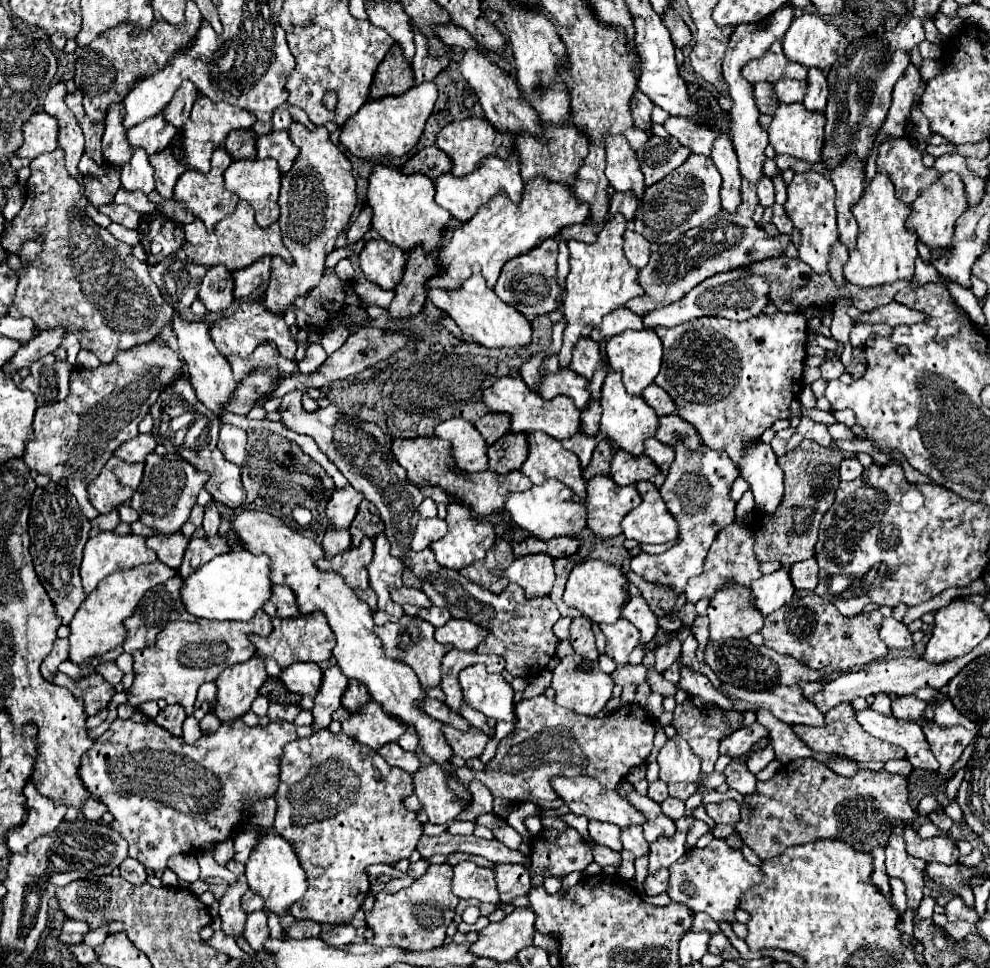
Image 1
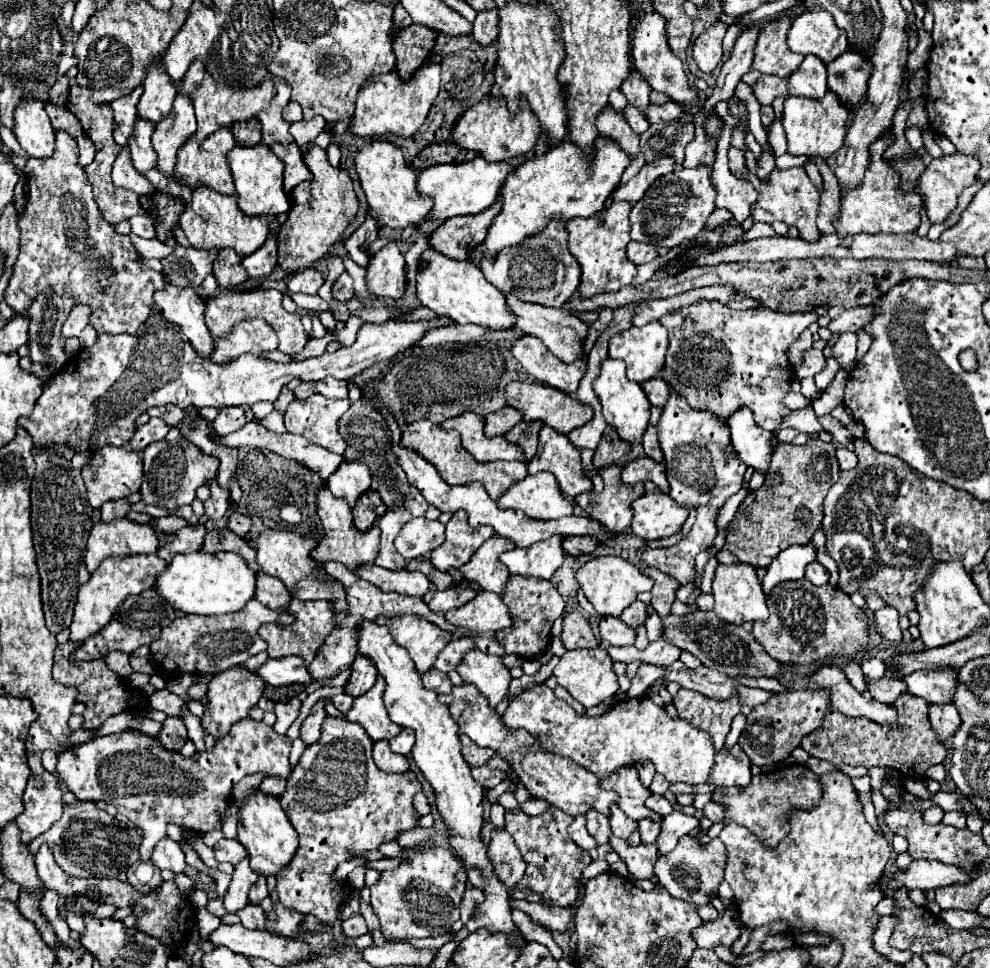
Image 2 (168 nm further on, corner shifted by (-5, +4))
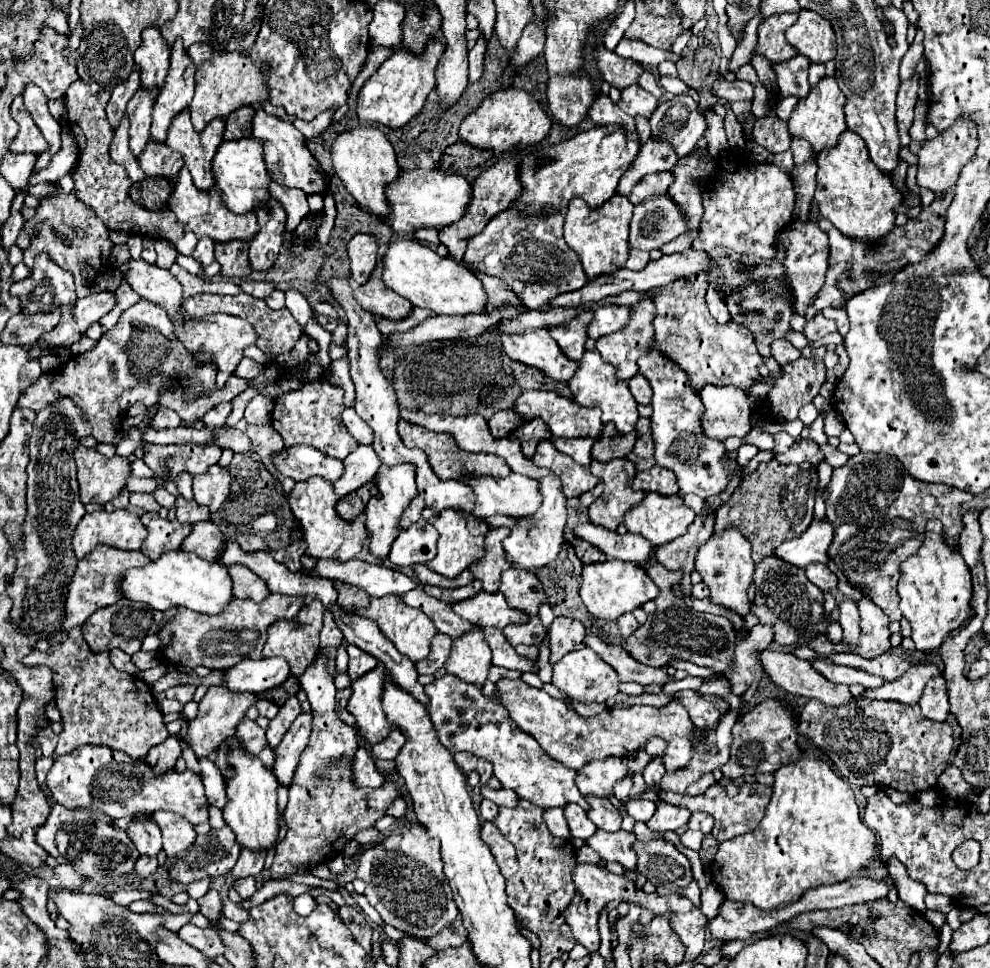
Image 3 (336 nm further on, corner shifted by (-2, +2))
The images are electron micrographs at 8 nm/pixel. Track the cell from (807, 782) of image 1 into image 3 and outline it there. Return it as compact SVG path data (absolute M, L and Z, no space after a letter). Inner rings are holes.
M743 782L741 788L739 788L739 794L729 798L725 794L725 786L721 784L713 784L705 794L701 796L687 796L687 794L675 794L675 792L659 792L661 800L669 802L669 804L675 804L675 806L685 806L687 810L691 812L707 812L715 818L715 826L713 826L713 836L719 840L719 842L725 842L725 840L731 840L733 836L739 836L739 834L745 834L749 830L755 830L765 814L765 808L769 804L769 798L771 798L771 786L763 786L759 782Z

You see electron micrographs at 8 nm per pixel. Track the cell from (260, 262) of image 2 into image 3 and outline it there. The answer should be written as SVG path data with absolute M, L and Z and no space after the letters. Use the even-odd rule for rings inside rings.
M271 198L269 208L257 208L257 218L261 230L249 244L249 262L253 270L269 270L283 246L285 234L285 212Z

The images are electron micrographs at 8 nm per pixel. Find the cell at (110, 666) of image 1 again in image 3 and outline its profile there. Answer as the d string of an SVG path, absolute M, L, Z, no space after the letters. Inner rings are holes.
M111 650L109 652L111 654L111 662L113 662L113 666L117 668L117 670L121 670L121 672L127 672L127 674L133 674L133 676L137 676L139 674L139 670L133 666L133 662L131 662L131 658L125 654L125 652L121 652L121 650Z

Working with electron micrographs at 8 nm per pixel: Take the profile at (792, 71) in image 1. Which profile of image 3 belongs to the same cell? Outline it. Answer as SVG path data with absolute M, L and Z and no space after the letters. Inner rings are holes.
M775 14L759 24L755 56L765 56L773 66L795 58L797 50L785 40L785 30L797 20L797 14Z

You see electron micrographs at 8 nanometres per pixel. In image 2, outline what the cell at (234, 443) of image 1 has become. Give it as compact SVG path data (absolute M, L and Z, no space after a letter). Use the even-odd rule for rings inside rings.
M232 406L232 408L222 408L218 412L218 416L214 418L212 422L212 428L224 436L224 434L230 434L230 432L236 432L238 428L242 428L246 424L246 418L244 418L244 410L242 406Z

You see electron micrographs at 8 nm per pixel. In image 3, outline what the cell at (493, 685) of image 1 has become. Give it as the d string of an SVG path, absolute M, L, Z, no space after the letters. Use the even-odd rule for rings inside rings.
M473 630L473 634L463 634L461 638L453 640L453 650L449 660L445 662L445 670L453 676L457 676L463 682L475 684L483 688L491 662L491 648L481 638L483 634Z

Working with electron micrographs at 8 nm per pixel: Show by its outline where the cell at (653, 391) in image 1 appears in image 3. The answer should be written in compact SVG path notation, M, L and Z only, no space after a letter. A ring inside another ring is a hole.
M637 374L635 378L631 378L627 384L629 384L629 388L631 388L631 392L633 392L633 396L635 396L635 400L639 404L651 404L653 390L651 390L649 382L641 374Z

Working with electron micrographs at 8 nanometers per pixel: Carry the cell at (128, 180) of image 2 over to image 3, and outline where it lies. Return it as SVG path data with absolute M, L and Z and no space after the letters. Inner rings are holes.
M123 118L123 120L121 120L121 126L115 130L115 138L113 138L113 142L111 142L109 154L111 154L113 162L125 166L131 182L135 184L135 182L143 182L147 176L145 176L145 172L141 170L139 160L137 160L137 158L131 154L131 150L129 150L127 132L129 132L129 120Z

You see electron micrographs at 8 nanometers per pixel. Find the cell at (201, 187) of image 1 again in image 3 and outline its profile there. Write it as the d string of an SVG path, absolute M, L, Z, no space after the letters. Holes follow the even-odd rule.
M183 110L169 128L165 144L183 156L185 166L193 176L193 184L199 190L209 190L215 186L215 178L211 174L211 160L223 142L223 130L225 120L217 118L209 122L201 134L197 134L189 120L189 110Z

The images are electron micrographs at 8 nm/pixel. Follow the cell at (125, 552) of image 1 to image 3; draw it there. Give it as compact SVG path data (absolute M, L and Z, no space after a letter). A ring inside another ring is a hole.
M101 510L83 516L73 536L73 552L81 560L101 544L119 550L139 550L145 538L147 530L139 516L127 510Z

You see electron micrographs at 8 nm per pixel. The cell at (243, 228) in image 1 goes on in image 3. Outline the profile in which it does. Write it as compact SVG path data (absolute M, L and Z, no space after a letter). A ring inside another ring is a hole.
M183 166L181 174L179 174L179 182L173 188L173 194L169 198L169 208L173 210L173 214L177 216L177 222L183 226L185 232L193 232L197 238L209 236L215 242L231 242L231 240L251 240L253 234L257 234L259 224L257 224L257 216L253 212L249 214L233 214L221 198L219 190L197 190L193 186L191 174L189 170Z

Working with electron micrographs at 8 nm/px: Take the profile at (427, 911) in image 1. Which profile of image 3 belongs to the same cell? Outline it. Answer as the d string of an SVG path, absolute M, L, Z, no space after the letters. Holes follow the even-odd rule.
M421 824L399 826L375 848L361 852L357 876L365 880L365 896L381 918L417 938L435 936L457 916L457 906L443 872L441 846Z

